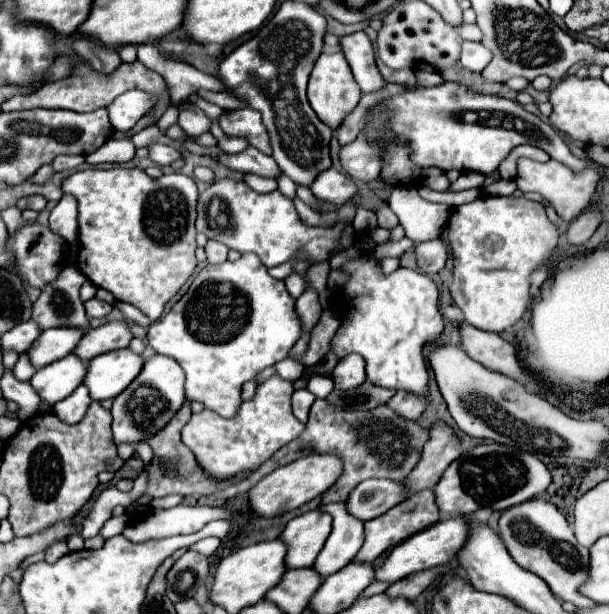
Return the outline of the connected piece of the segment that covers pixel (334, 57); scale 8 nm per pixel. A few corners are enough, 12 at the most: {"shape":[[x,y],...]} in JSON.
{"shape":[[323,52],[309,104],[337,130],[361,90],[343,52]]}

